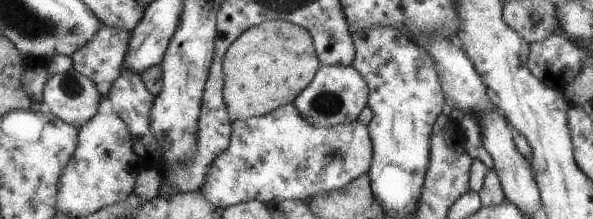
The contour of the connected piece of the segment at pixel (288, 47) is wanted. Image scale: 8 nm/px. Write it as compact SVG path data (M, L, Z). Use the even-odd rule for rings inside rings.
M282 19L251 26L233 42L223 60L223 99L231 120L262 116L292 103L320 65L312 35L304 27Z

